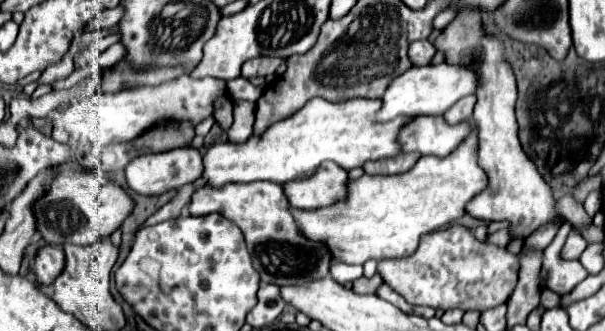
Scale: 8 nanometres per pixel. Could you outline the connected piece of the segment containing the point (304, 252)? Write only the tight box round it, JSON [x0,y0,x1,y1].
[191,181,333,285]

